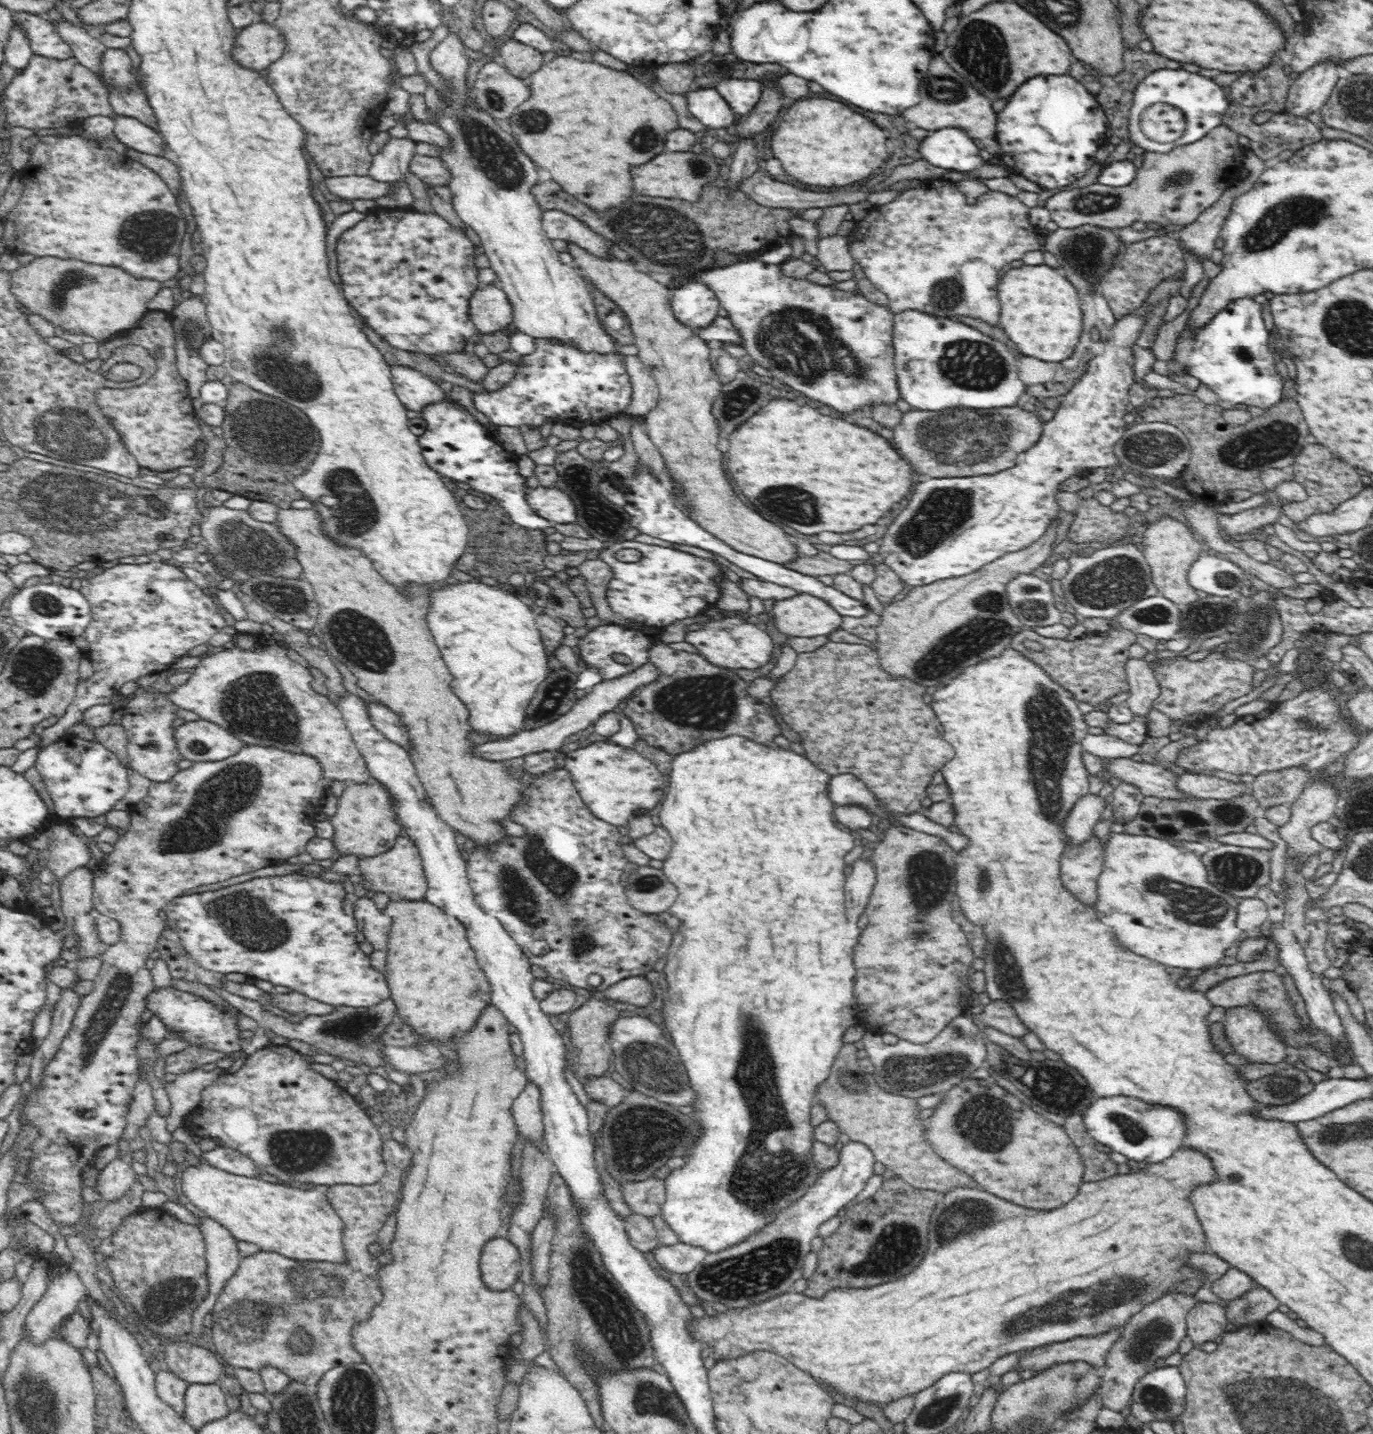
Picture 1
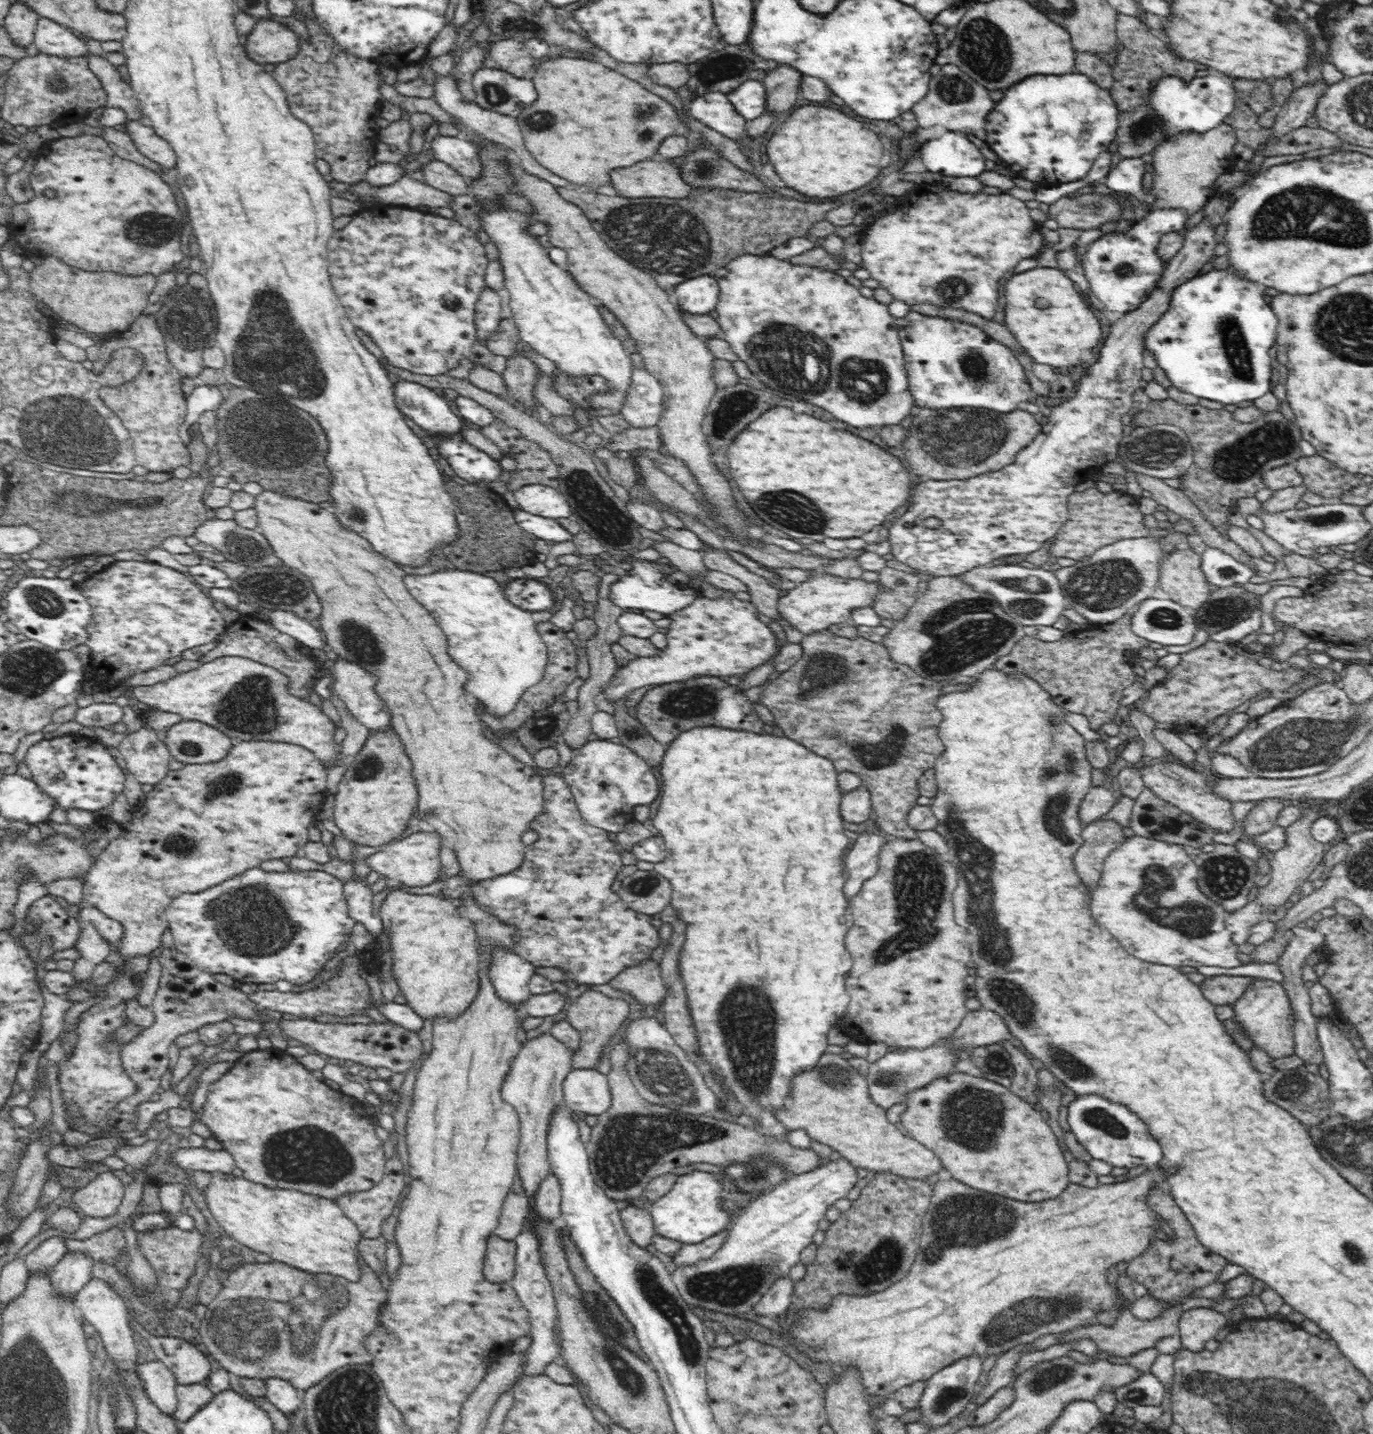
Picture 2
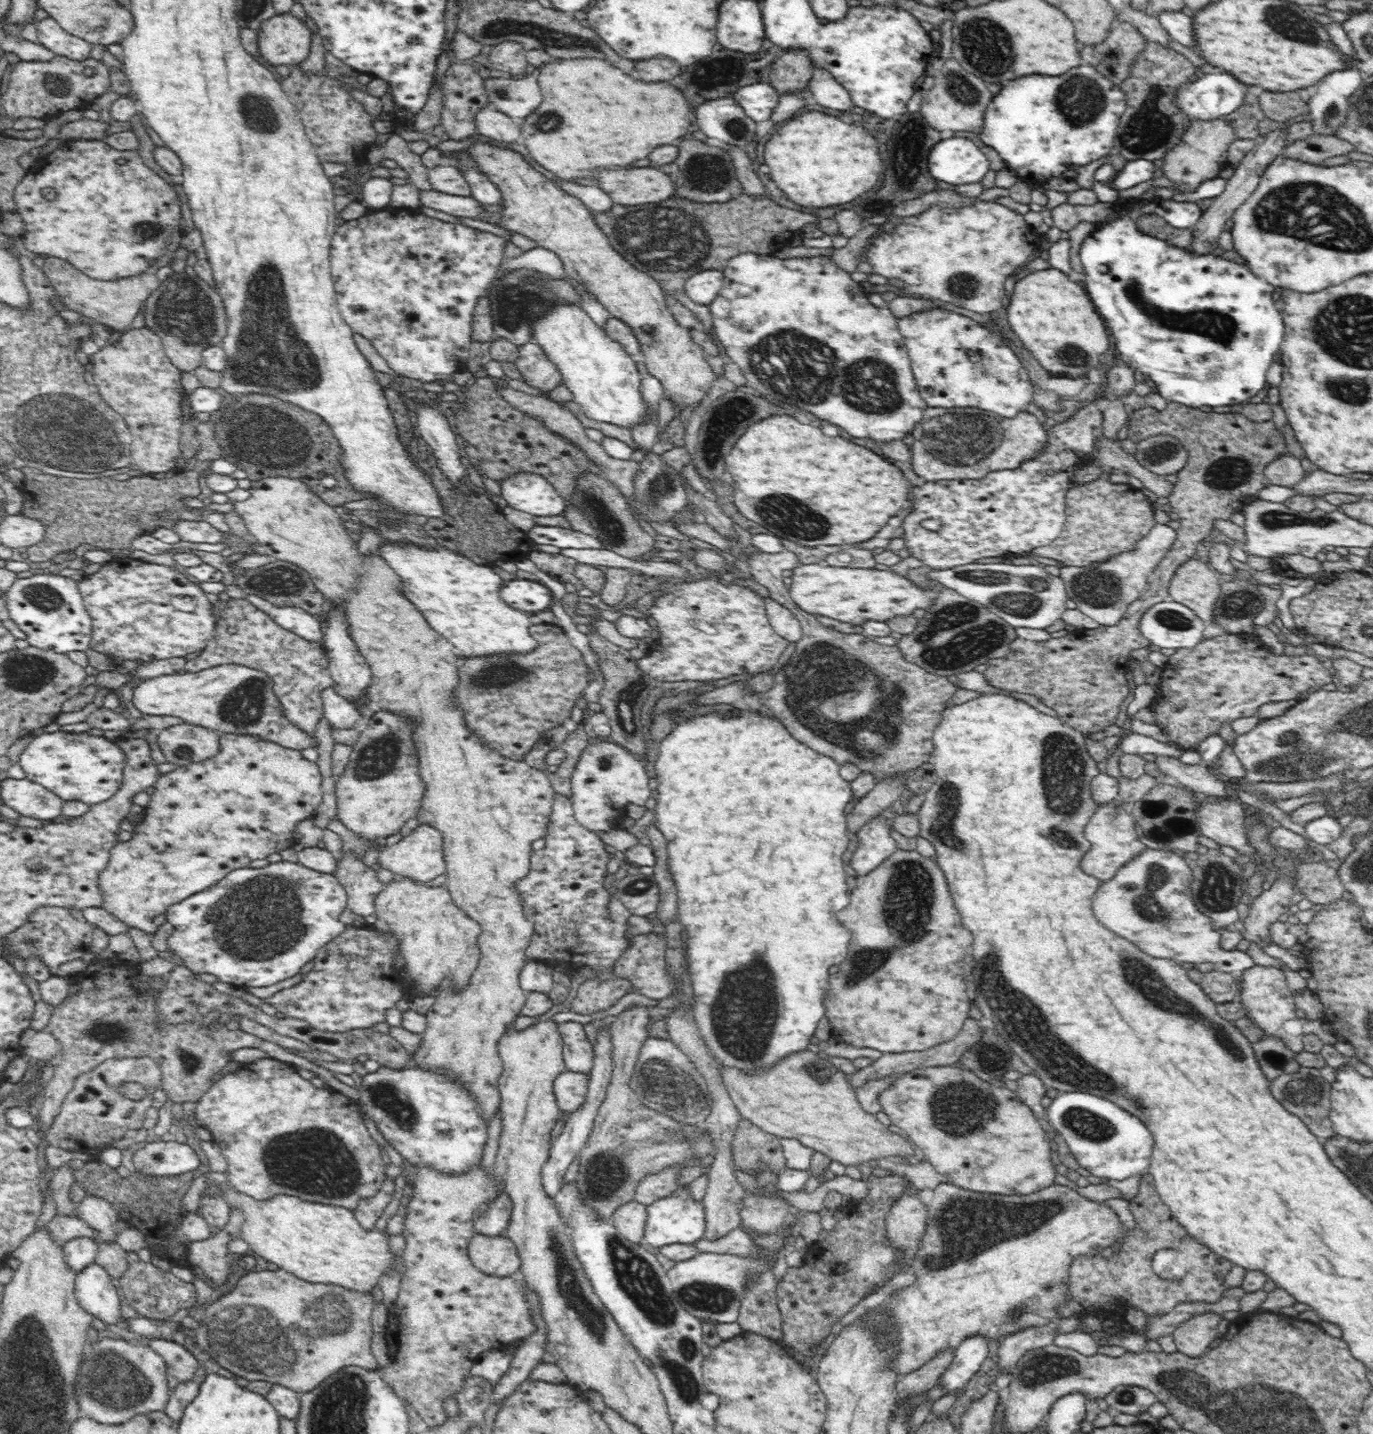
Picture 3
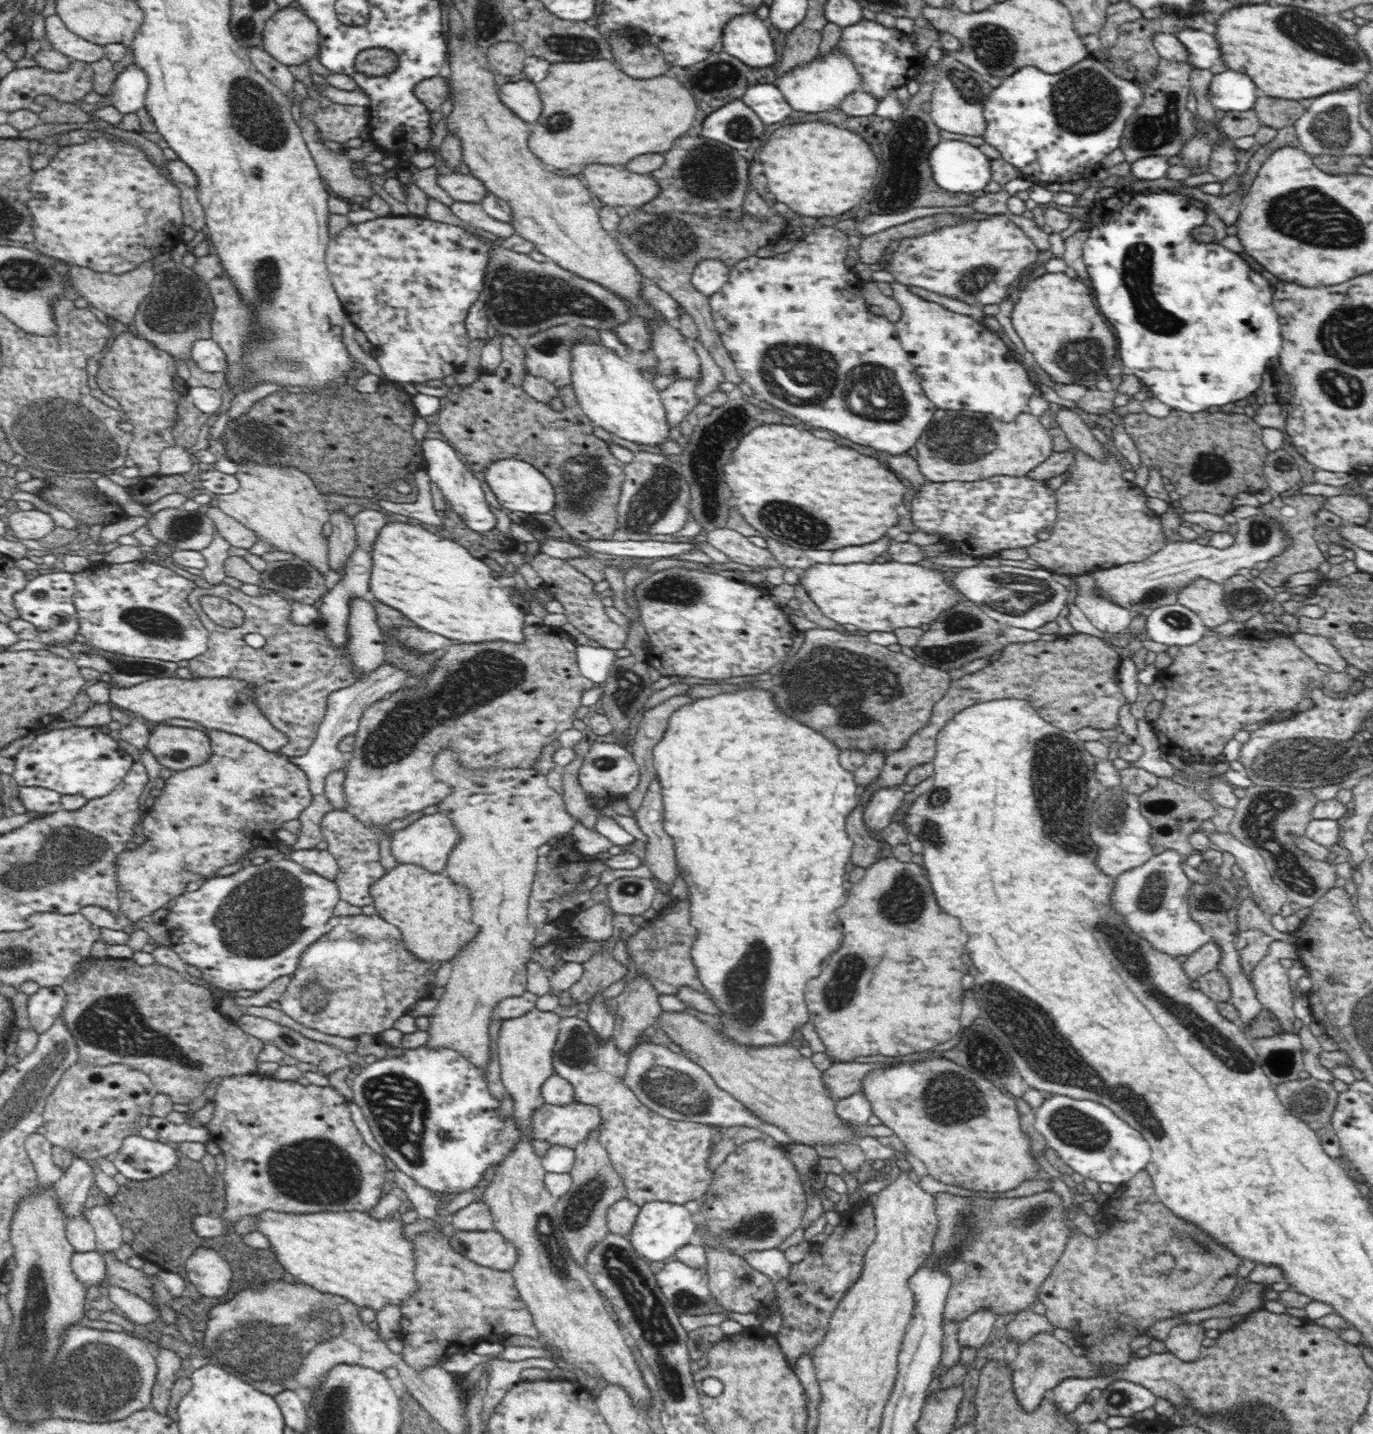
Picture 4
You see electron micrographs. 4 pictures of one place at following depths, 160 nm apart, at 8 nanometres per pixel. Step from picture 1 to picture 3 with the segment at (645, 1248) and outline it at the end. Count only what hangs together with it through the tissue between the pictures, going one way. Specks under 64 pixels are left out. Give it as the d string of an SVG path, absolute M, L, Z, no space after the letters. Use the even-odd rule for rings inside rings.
M631 1201L614 1210L610 1222L618 1229L622 1237L632 1243L639 1244L644 1236L646 1219L647 1207Z

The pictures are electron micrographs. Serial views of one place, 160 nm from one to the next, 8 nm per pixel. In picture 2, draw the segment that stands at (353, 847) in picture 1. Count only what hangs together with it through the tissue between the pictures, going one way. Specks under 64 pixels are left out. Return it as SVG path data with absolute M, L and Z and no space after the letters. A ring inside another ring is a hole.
M392 726L386 731L370 732L370 736L364 742L358 756L358 762L346 769L344 777L338 784L333 821L342 831L344 838L351 843L382 848L383 845L394 841L406 830L406 825L417 808L419 792L416 787L415 775L411 770L413 766L398 733Z

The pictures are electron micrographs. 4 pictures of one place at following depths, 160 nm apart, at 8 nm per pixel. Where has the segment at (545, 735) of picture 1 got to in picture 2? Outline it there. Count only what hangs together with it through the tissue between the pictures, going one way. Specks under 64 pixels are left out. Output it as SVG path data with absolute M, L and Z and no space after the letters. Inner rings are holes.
M701 595L694 602L674 614L665 617L668 627L665 636L668 648L654 657L638 657L617 670L616 678L604 688L602 696L610 702L626 697L644 686L686 682L702 676L721 678L744 676L757 666L770 662L779 654L780 645L771 628L762 623L754 603L737 599L732 595L708 598Z

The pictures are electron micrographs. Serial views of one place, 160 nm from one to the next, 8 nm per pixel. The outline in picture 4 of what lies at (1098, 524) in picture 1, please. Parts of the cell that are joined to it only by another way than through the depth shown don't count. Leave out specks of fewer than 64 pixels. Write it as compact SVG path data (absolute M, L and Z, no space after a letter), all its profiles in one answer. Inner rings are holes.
M1070 448L1072 460L1068 470L1070 479L1054 490L1056 497L1056 522L1052 526L1050 536L1045 541L1038 541L1032 546L1026 546L1029 561L1042 566L1044 569L1066 575L1092 574L1098 569L1114 568L1126 563L1137 563L1146 560L1152 553L1167 545L1160 524L1160 515L1152 511L1148 504L1147 495L1132 481L1122 477L1124 471L1116 457L1105 448L1104 460L1096 460L1078 449Z

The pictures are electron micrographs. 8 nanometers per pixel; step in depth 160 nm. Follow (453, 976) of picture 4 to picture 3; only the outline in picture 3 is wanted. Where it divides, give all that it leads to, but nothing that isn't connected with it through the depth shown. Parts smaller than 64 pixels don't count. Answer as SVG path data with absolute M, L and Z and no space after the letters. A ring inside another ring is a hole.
M280 476L254 480L248 490L251 496L244 501L234 502L233 508L234 511L242 517L242 521L246 523L247 529L250 533L254 535L255 542L258 544L256 552L267 554L274 559L285 560L286 562L298 565L302 570L308 572L313 578L313 583L316 585L316 588L324 597L330 600L332 605L336 604L343 608L347 626L350 626L347 628L349 635L352 637L352 641L356 644L358 651L362 654L362 657L369 665L371 675L373 676L370 690L368 690L369 700L375 704L376 708L382 711L394 713L394 715L400 717L408 717L408 719L416 725L416 730L413 731L413 741L419 760L419 773L422 776L424 785L426 785L426 792L424 792L424 796L422 796L421 806L420 809L417 810L415 818L419 823L429 824L442 833L443 853L445 856L447 874L447 881L444 886L449 889L453 903L462 910L464 914L467 914L470 918L475 920L476 924L481 928L481 932L478 935L479 962L475 970L472 972L468 984L466 984L462 990L457 990L457 987L453 982L449 983L449 985L445 985L445 988L435 996L435 1002L426 1014L427 1027L421 1034L421 1043L414 1054L414 1061L412 1064L418 1065L422 1070L441 1070L441 1072L453 1074L453 1076L463 1084L463 1087L475 1098L475 1101L478 1103L479 1113L487 1124L492 1118L494 1118L494 1116L496 1116L496 1114L498 1114L498 1109L501 1103L501 1096L498 1090L498 1079L503 1071L503 1062L500 1058L497 1047L498 1040L508 1032L508 1024L512 1024L512 1022L516 1020L522 1006L524 1006L524 1003L526 1002L527 992L521 987L519 976L522 972L523 966L528 961L526 956L527 946L530 944L531 936L535 934L534 925L529 922L524 914L523 900L520 893L515 889L515 882L520 881L521 878L524 878L528 872L530 872L532 852L531 844L534 840L544 838L546 829L549 828L549 816L552 812L553 800L556 798L557 792L555 791L555 788L552 787L552 783L550 783L550 779L548 779L545 770L541 771L540 769L535 769L526 764L524 760L515 761L502 756L498 751L494 751L494 749L490 749L488 745L482 744L482 737L478 737L474 731L468 729L466 720L464 720L464 712L458 710L458 708L454 708L454 702L452 702L452 690L458 686L458 660L460 660L458 654L456 654L458 650L454 650L454 646L452 646L446 638L442 638L438 632L434 632L434 630L430 628L430 624L424 620L424 616L418 614L418 610L414 610L414 604L412 604L408 598L404 598L404 594L402 594L402 590L400 590L402 582L398 582L398 576L396 576L394 570L384 562L384 559L382 559L377 553L364 555L364 553L358 549L358 543L352 540L352 536L346 532L346 527L344 527L344 524L342 523L342 518L340 518L338 513L332 509L331 504L326 503L320 495L314 494L313 491L309 489L308 483L305 481L300 482L300 480L292 480L292 477Z

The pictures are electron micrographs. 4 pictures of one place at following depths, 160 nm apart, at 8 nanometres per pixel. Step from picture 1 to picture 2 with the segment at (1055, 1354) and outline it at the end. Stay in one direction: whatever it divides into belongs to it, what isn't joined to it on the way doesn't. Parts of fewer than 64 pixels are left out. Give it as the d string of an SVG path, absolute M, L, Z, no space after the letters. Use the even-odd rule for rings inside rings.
M1188 1297L1183 1302L1171 1308L1166 1308L1166 1310L1162 1310L1160 1316L1158 1316L1158 1318L1152 1318L1152 1320L1140 1320L1132 1314L1129 1308L1126 1308L1115 1314L1116 1321L1112 1326L1104 1326L1096 1323L1094 1325L1087 1325L1086 1327L1078 1327L1064 1333L1062 1338L1057 1339L1057 1343L1076 1342L1076 1340L1080 1340L1080 1338L1089 1338L1099 1346L1099 1350L1102 1352L1108 1352L1108 1354L1114 1356L1130 1356L1131 1354L1140 1352L1140 1350L1154 1347L1156 1342L1161 1338L1177 1334L1179 1317L1183 1312L1195 1308L1211 1308L1215 1301L1216 1299Z

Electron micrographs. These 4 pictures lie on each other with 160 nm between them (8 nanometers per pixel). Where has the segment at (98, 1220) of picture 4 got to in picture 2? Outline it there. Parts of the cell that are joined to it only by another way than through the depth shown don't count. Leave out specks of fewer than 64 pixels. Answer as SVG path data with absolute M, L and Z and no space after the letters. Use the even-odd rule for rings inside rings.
M102 1172L84 1188L76 1189L72 1202L83 1216L106 1218L116 1214L122 1204L126 1186L112 1172Z

